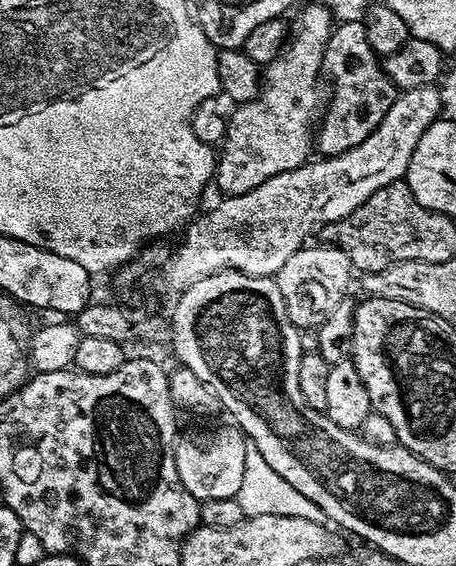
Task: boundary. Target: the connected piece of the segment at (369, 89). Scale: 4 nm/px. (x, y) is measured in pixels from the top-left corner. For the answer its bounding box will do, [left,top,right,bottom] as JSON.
[313,21,397,156]

